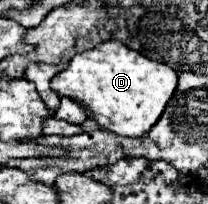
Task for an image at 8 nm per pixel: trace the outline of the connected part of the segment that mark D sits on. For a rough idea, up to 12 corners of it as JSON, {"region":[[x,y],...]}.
{"region":[[111,40],[73,56],[51,88],[101,128],[137,138],[177,72]]}

